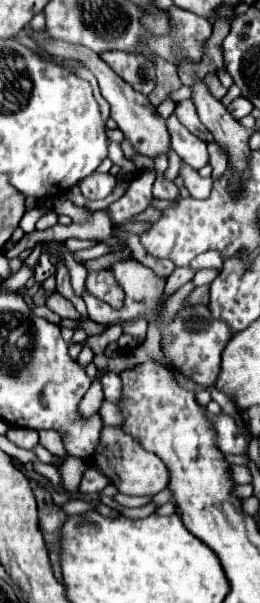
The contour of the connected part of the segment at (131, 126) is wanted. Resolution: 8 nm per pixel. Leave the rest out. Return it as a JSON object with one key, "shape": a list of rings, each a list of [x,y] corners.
{"shape":[[[25,26],[25,34],[37,42],[39,48],[43,48],[47,54],[63,58],[63,60],[75,60],[79,62],[83,68],[91,70],[99,82],[101,94],[103,98],[109,102],[111,106],[111,118],[119,124],[119,130],[125,134],[125,138],[133,144],[133,148],[143,154],[143,156],[157,156],[157,154],[165,154],[169,150],[169,132],[165,128],[165,120],[159,116],[159,112],[151,106],[149,98],[143,94],[137,94],[127,82],[121,82],[121,78],[117,78],[117,74],[113,74],[113,68],[105,62],[101,62],[99,54],[95,54],[93,50],[81,46],[81,44],[71,44],[71,42],[61,42],[51,38],[51,34],[47,30],[33,30],[31,26]]]}

